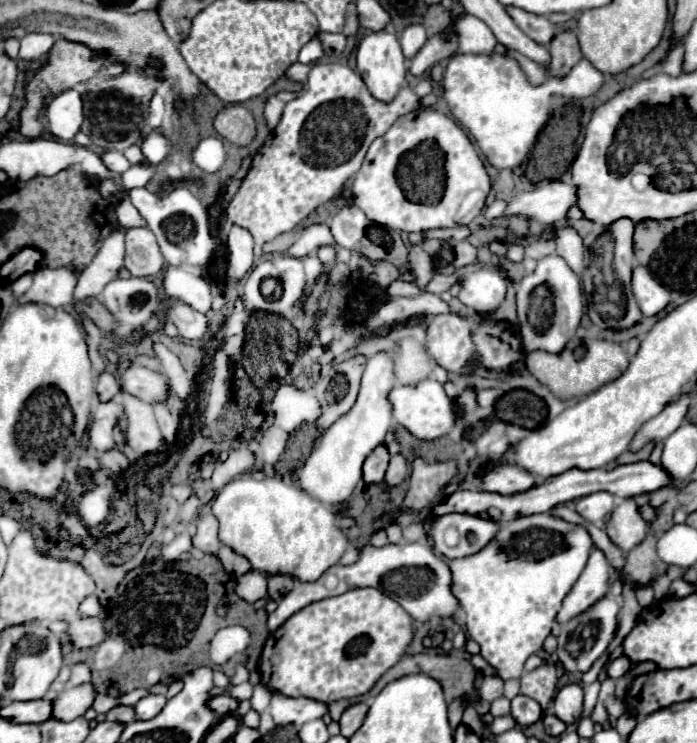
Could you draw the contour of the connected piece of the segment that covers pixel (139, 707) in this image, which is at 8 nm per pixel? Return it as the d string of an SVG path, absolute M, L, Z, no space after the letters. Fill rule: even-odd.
M148 695L134 705L136 707L136 719L152 719L162 711L164 705L166 705L164 695Z

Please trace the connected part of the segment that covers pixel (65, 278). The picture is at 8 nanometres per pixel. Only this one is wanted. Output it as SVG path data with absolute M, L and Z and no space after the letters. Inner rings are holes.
M70 267L38 269L34 273L32 287L20 297L20 303L44 303L52 307L66 307L72 301L80 271Z

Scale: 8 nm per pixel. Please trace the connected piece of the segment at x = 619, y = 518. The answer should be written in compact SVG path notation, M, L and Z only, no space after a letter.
M622 499L608 519L606 533L616 547L628 553L646 537L646 529L648 523L640 517L636 499Z

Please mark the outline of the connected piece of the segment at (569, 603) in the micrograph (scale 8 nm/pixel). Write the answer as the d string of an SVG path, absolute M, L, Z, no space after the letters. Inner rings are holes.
M592 549L590 559L572 587L572 591L564 597L564 603L556 615L558 623L566 623L568 619L574 619L580 615L580 611L586 611L596 603L596 599L602 599L608 593L610 587L610 565L600 549Z

